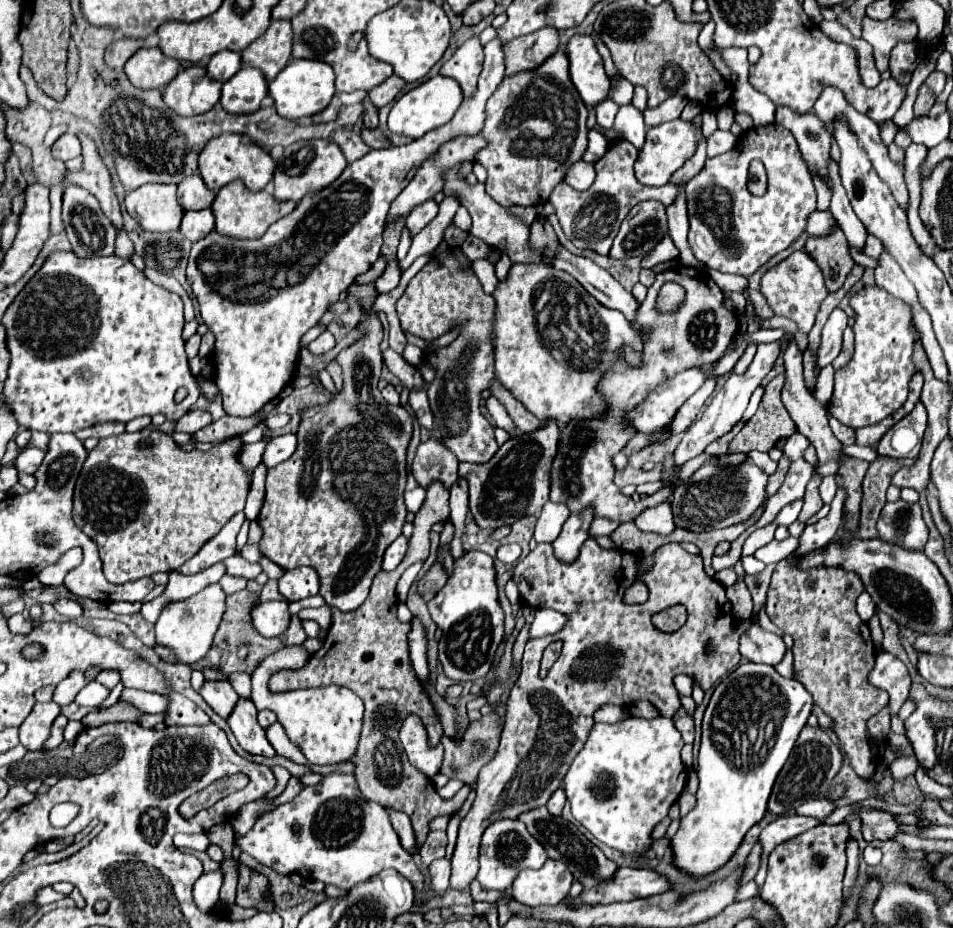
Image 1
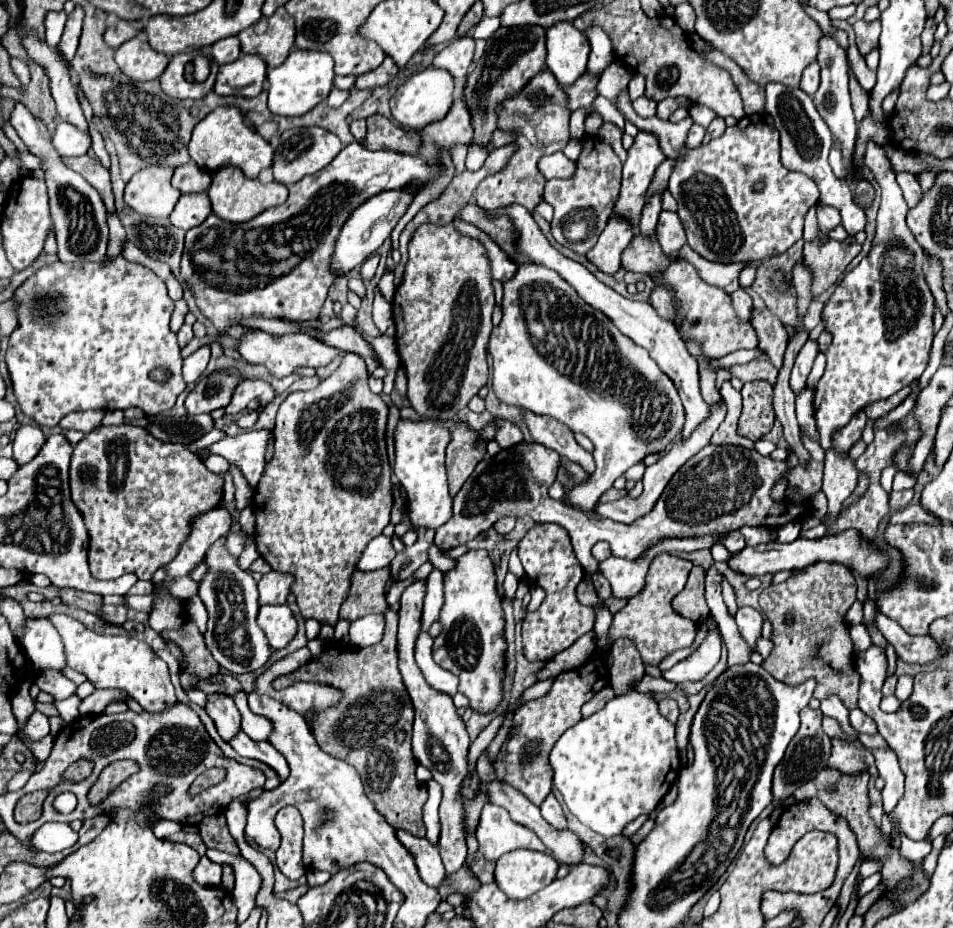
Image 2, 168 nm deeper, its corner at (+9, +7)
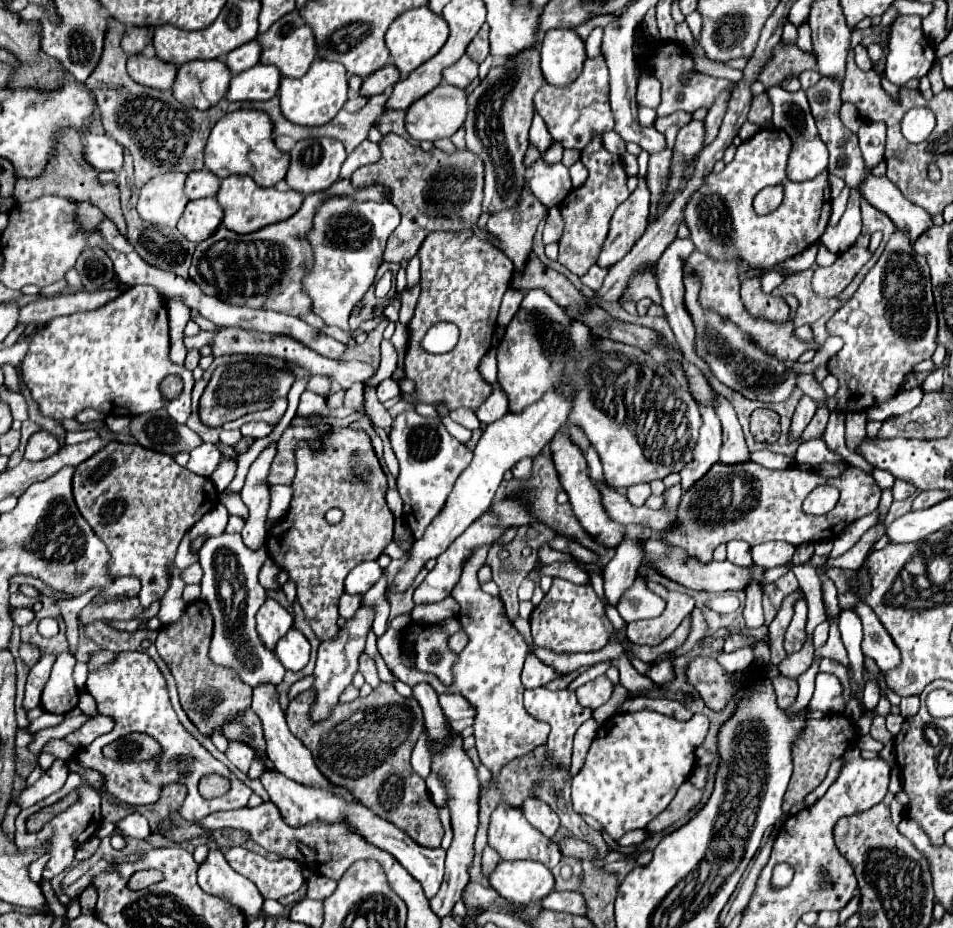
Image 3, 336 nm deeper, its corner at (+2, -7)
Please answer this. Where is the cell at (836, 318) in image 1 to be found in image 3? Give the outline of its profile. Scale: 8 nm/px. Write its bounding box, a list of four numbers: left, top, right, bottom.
[791,396,817,438]

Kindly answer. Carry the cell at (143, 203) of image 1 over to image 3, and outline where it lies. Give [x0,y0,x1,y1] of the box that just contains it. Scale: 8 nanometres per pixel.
[139,172,189,228]

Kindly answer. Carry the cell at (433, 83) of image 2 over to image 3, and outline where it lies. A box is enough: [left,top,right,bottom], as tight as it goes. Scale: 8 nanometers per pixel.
[405,82,467,142]

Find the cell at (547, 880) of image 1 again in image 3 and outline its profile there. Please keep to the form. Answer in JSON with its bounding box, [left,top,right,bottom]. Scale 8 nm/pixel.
[489,860,555,906]

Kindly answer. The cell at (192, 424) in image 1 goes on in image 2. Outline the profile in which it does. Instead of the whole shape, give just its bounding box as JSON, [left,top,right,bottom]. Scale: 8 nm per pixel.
[186,368,244,414]

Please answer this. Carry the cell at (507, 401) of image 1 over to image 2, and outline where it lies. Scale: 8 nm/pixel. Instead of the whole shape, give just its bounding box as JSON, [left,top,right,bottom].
[524,412,596,476]

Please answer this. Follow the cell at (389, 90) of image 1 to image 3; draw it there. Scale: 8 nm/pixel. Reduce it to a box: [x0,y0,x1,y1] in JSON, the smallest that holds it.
[359,64,399,98]

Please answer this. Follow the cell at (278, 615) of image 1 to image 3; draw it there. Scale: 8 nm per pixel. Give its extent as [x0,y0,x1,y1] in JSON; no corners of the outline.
[275,628,309,670]

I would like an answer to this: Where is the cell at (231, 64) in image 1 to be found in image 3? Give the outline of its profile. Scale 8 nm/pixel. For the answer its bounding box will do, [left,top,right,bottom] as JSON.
[227,40,261,74]

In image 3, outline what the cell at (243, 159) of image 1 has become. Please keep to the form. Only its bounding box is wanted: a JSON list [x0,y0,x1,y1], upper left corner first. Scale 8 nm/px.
[205,110,289,186]

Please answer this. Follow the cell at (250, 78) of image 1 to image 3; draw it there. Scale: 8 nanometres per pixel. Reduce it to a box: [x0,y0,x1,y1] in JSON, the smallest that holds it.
[227,64,281,102]

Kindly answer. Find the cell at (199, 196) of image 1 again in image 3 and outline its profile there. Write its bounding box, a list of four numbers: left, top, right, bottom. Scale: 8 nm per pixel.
[185,170,221,200]

